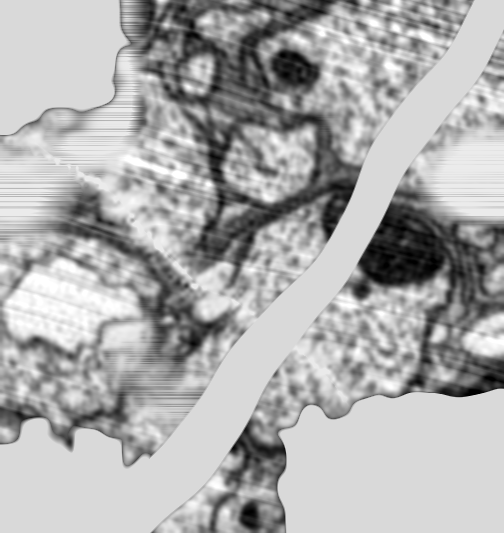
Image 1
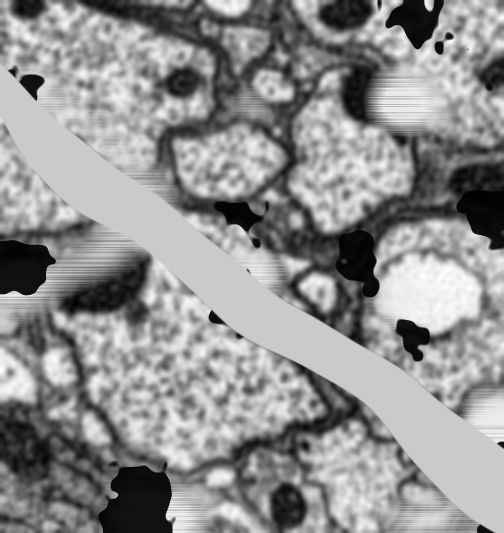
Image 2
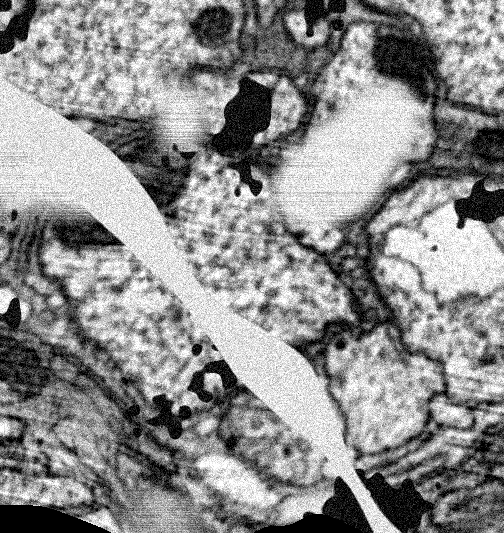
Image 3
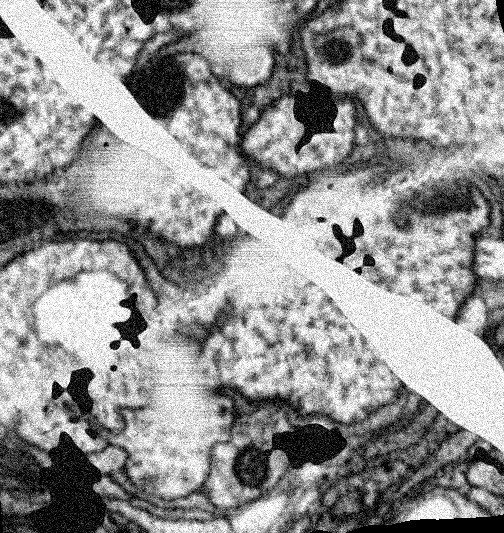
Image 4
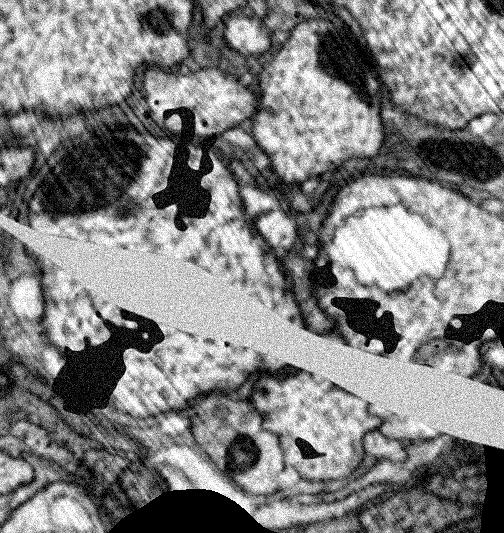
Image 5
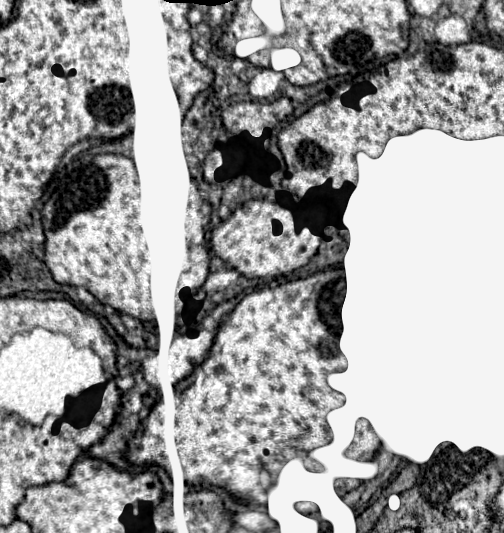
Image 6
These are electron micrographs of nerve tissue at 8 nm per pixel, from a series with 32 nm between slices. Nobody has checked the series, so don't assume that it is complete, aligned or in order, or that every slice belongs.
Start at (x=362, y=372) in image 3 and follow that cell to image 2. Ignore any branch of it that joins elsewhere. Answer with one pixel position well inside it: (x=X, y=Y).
(x=360, y=479)

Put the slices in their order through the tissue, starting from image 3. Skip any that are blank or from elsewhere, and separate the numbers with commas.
3, 1, 6, 5, 2, 4

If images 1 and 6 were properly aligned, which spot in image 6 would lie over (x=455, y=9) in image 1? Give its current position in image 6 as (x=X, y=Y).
(x=460, y=96)

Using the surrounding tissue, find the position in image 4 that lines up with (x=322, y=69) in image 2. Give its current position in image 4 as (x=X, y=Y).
(x=203, y=53)

